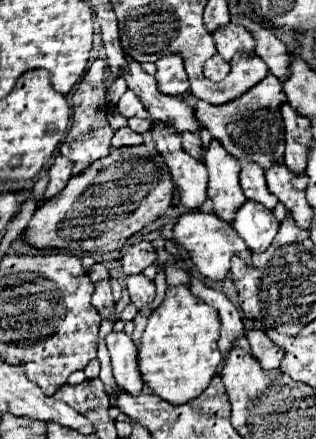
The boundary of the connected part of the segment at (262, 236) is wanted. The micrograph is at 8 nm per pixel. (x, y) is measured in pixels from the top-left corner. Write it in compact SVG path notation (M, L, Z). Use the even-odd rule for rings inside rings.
M248 199L244 205L238 207L238 213L234 215L234 221L230 225L246 241L248 249L264 251L272 243L280 221L272 215L272 211L262 209L258 201Z

